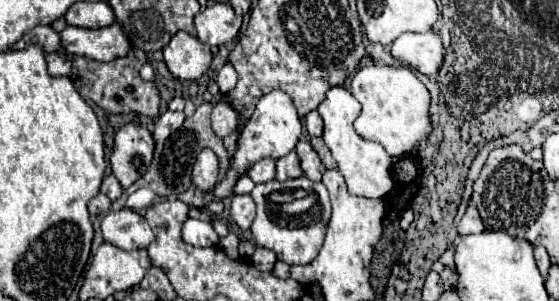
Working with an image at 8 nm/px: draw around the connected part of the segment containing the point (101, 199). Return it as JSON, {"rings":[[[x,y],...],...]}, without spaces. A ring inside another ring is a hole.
{"rings":[[[97,194],[97,196],[93,196],[91,200],[89,200],[89,214],[91,216],[95,216],[95,214],[101,214],[101,212],[105,212],[105,210],[109,210],[109,204],[111,204],[111,200],[105,196],[105,194]]]}

